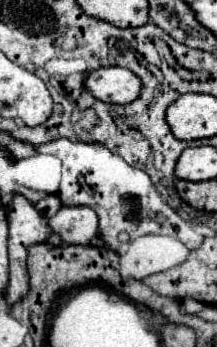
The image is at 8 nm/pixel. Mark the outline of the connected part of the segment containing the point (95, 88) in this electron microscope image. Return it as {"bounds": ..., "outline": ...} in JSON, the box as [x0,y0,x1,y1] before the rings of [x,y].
{"bounds":[83,66,141,104],"outline":[[[121,66],[93,70],[83,86],[91,96],[107,104],[129,104],[141,92],[141,80]]]}

